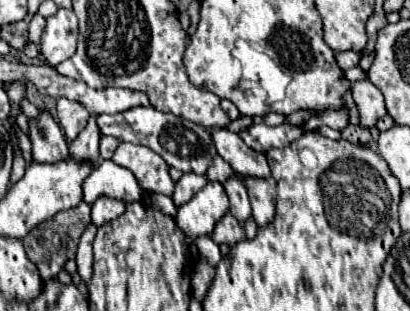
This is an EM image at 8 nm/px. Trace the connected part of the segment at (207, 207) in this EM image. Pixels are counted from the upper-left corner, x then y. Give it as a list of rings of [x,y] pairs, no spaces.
[[[207,181],[207,185],[185,205],[177,209],[179,229],[197,239],[201,235],[211,235],[215,223],[229,211],[229,199],[225,187],[219,181]]]

